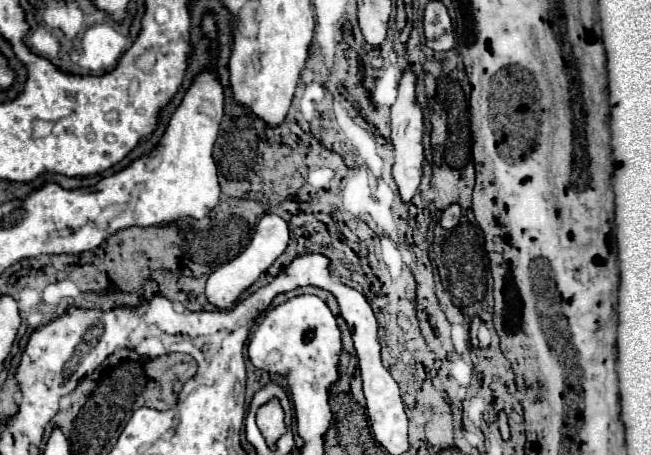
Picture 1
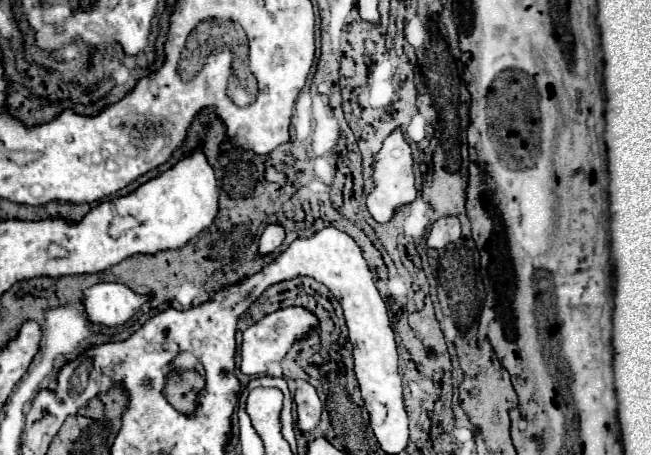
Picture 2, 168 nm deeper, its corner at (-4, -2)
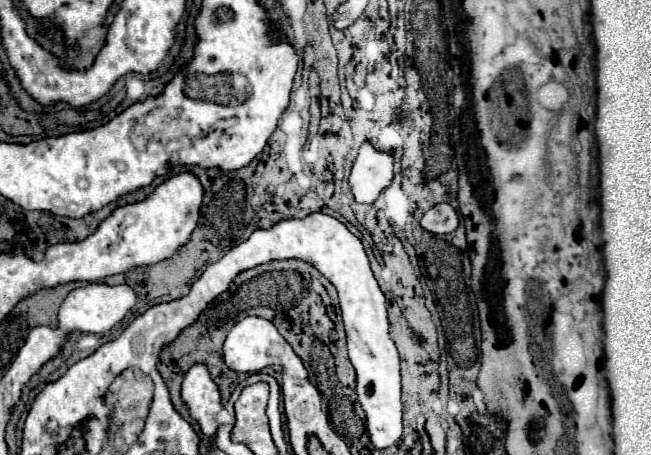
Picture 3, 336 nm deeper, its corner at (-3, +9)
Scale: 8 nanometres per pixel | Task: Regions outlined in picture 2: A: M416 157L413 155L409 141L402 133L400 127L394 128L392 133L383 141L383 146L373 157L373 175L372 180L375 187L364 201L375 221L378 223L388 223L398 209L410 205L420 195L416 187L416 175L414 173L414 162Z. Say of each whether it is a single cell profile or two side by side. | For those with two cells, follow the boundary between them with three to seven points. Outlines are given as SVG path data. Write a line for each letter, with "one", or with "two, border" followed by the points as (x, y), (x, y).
A: one

